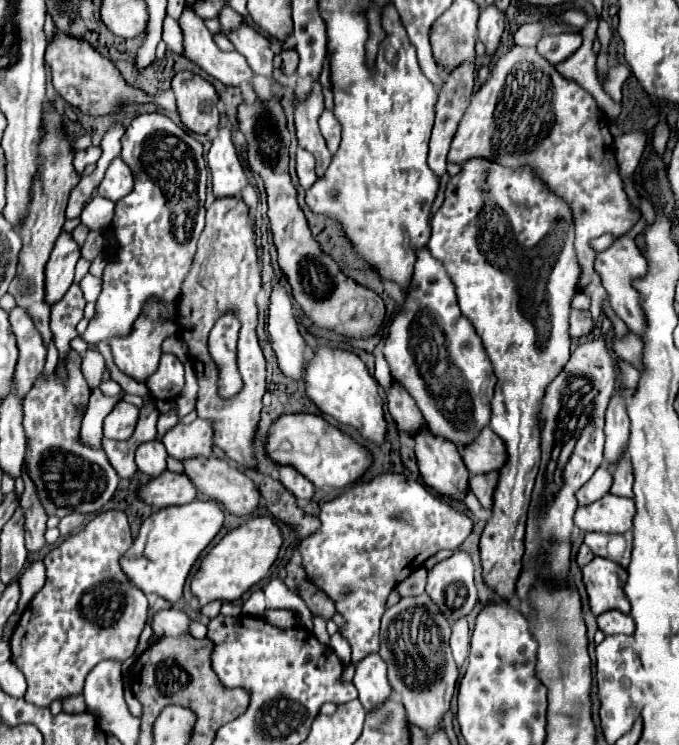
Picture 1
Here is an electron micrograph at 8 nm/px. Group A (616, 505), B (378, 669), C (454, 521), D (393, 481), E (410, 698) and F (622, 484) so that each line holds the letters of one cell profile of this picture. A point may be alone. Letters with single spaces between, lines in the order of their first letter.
A
B
C D
E
F

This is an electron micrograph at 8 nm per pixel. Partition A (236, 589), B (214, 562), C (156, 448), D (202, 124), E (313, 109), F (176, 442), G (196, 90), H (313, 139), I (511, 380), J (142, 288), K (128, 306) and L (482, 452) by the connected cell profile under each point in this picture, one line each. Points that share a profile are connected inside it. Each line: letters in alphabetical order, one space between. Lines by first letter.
A B
C
D G
E H
F
I
J K
L

